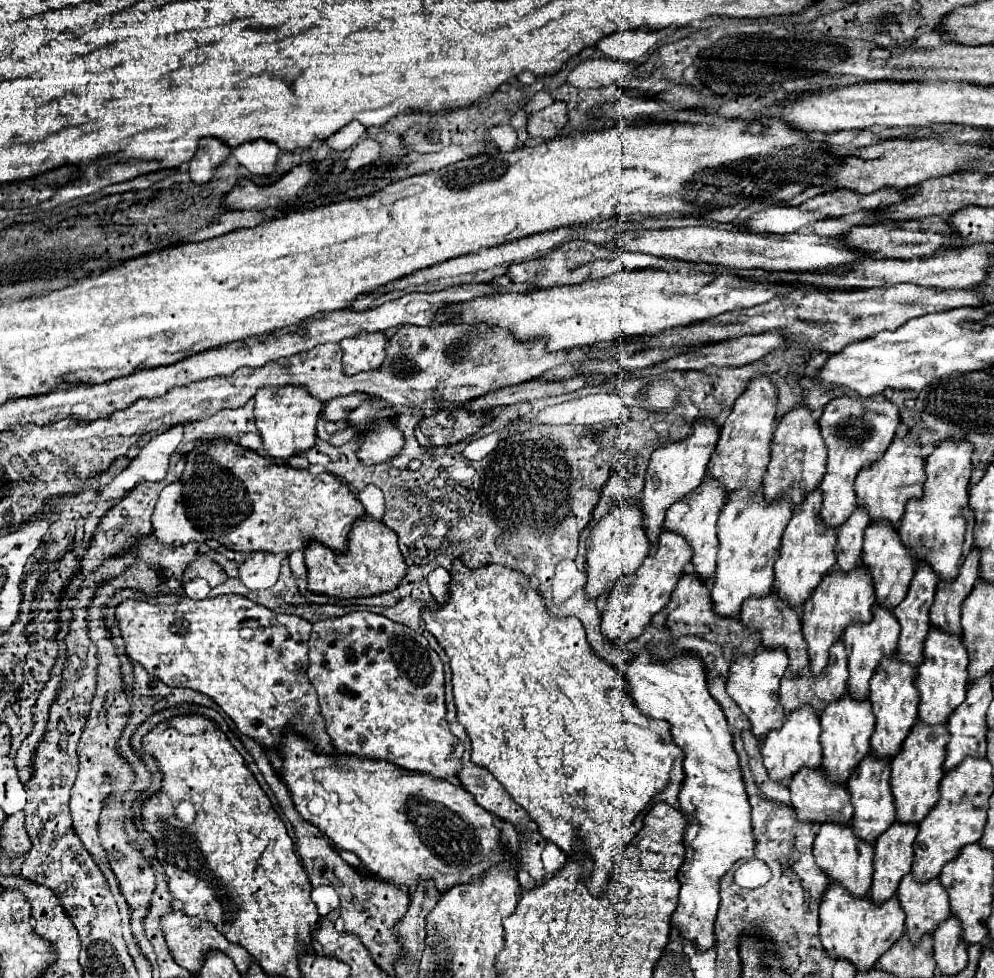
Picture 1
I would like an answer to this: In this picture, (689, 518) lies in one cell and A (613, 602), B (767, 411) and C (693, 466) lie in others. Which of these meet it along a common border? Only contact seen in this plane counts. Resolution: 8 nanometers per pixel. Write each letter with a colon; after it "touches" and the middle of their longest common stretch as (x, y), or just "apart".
A: touches (685, 539)
B: touches (718, 480)
C: touches (680, 498)

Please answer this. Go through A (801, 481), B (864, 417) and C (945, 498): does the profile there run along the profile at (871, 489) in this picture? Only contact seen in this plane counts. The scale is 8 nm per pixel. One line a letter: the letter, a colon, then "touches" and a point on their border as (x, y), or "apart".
A: apart
B: touches (866, 465)
C: touches (915, 497)

